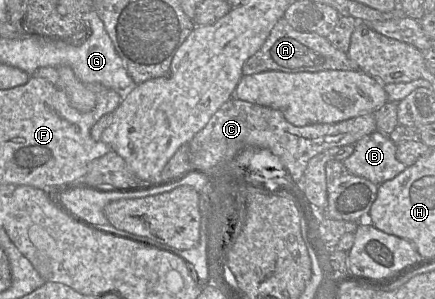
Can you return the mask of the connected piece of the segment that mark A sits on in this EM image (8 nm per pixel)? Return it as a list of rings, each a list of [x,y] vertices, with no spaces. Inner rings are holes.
[[[282,17],[272,28],[261,48],[249,57],[242,67],[244,76],[265,71],[286,73],[319,72],[323,70],[356,71],[359,67],[346,52],[335,48],[326,37],[313,32],[299,32]]]

